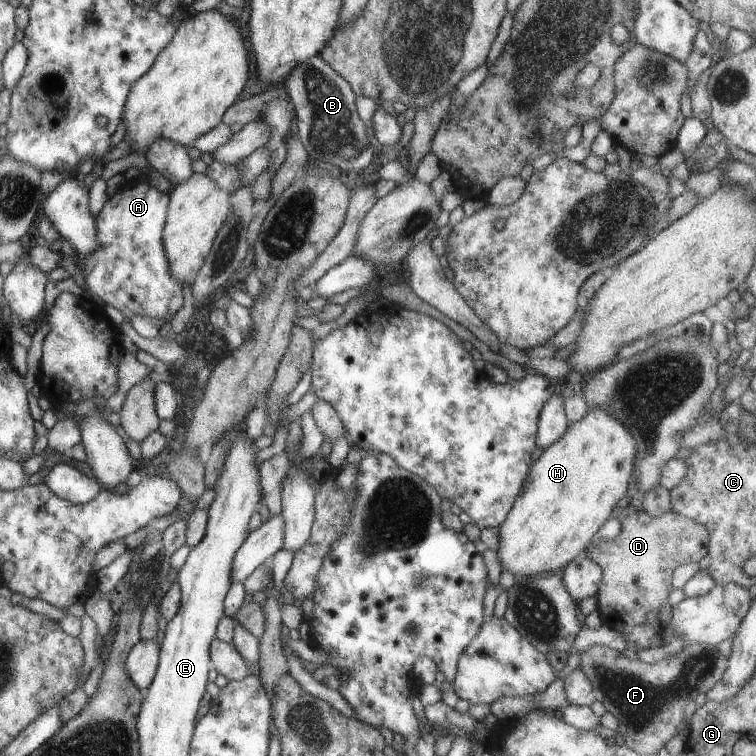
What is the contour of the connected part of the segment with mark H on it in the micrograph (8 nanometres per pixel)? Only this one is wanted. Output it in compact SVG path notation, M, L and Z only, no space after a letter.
M589 407L585 416L576 423L568 423L565 432L561 438L558 438L554 443L544 448L544 451L539 455L535 462L530 466L524 483L521 487L521 492L513 502L513 506L506 514L505 520L498 526L498 549L496 550L497 560L499 560L502 570L508 570L515 579L521 577L535 577L537 574L543 575L546 572L553 572L563 568L574 556L581 555L581 552L587 546L589 540L595 539L595 533L599 527L617 511L616 504L619 498L626 493L627 483L630 482L630 474L632 473L632 460L636 453L636 443L629 431L612 416L609 416L604 408Z

